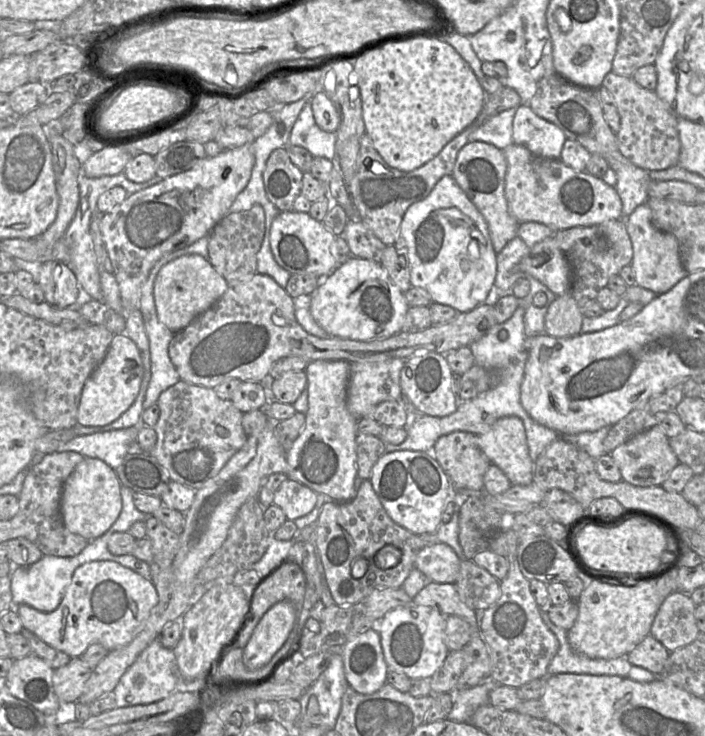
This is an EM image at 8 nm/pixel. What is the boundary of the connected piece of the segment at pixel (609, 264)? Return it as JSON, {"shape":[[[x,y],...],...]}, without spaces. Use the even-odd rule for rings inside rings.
{"shape":[[[617,219],[601,224],[572,227],[555,231],[554,239],[563,252],[572,269],[572,285],[570,294],[581,309],[586,303],[596,300],[599,291],[605,288],[612,276],[631,264],[633,247],[627,232],[625,219]]]}

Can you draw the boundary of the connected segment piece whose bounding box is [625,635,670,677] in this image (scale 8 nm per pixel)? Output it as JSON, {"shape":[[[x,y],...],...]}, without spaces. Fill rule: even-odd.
{"shape":[[[648,635],[625,658],[658,677],[662,675],[669,655],[670,652],[658,640]]]}

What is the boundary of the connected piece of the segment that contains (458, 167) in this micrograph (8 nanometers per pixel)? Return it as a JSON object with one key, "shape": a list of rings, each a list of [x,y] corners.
{"shape":[[[468,142],[458,153],[451,176],[458,186],[465,192],[471,202],[485,218],[492,241],[493,248],[499,253],[506,244],[518,236],[519,222],[510,214],[505,197],[505,177],[507,162],[503,151],[484,142]]]}

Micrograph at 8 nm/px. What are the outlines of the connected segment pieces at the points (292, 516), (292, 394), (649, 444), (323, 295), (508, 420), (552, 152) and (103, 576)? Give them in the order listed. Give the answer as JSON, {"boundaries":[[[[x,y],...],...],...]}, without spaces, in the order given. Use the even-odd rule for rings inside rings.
{"boundaries":[[[[287,479],[276,491],[273,505],[281,508],[288,520],[295,521],[314,509],[317,498],[318,494],[309,487]]],[[[289,371],[278,378],[268,378],[266,385],[268,385],[270,399],[293,404],[307,388],[307,376],[305,371]]],[[[661,425],[637,433],[615,448],[610,455],[621,472],[622,480],[641,487],[661,486],[670,472],[679,464]]],[[[351,257],[339,265],[311,294],[310,313],[330,337],[359,341],[389,338],[402,330],[408,309],[404,293],[391,281],[380,263],[358,257]]],[[[515,416],[499,418],[490,429],[478,436],[478,446],[491,464],[498,466],[512,485],[530,485],[533,482],[534,464],[529,454],[523,422]]],[[[527,104],[517,107],[512,125],[513,144],[525,147],[535,156],[560,159],[566,141],[554,124],[537,116]]],[[[99,560],[85,563],[74,571],[60,605],[53,612],[41,612],[26,604],[16,605],[14,608],[20,616],[23,628],[51,647],[68,654],[71,658],[77,658],[93,644],[101,644],[108,651],[112,651],[130,643],[143,628],[157,603],[158,593],[151,580],[117,562]]]]}

